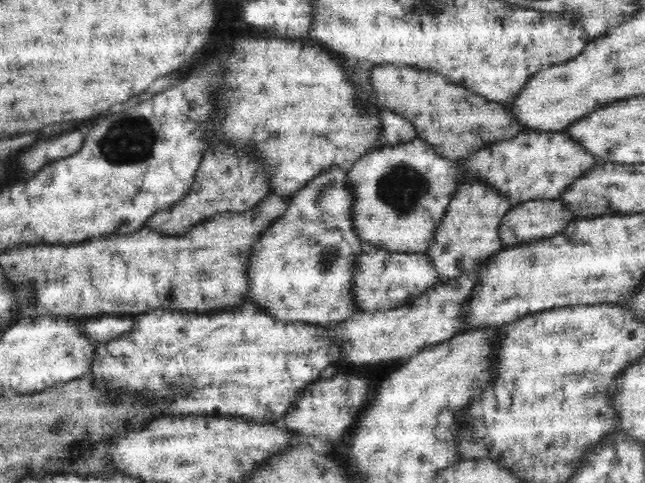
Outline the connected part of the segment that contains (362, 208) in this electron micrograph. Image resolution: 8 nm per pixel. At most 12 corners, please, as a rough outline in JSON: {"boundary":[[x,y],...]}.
{"boundary":[[418,135],[346,168],[369,246],[426,254],[458,163]]}

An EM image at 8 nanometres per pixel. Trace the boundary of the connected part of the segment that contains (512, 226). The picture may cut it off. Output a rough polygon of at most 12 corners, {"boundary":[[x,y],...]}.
{"boundary":[[561,199],[517,203],[502,218],[504,247],[552,238],[575,215]]}

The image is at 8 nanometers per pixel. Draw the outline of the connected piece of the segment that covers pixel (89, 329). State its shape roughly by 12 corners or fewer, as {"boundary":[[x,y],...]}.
{"boundary":[[101,313],[82,318],[94,342],[110,342],[134,328],[134,316]]}

